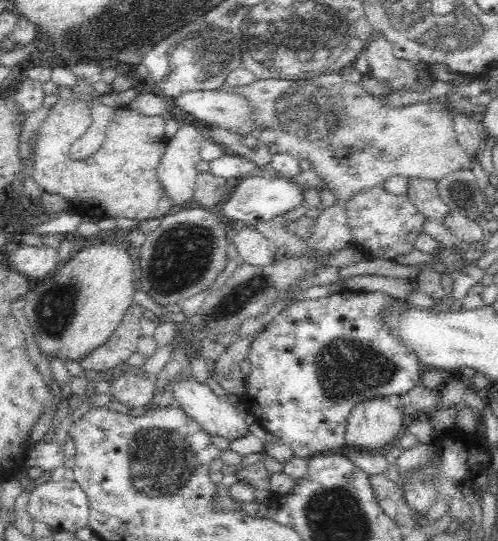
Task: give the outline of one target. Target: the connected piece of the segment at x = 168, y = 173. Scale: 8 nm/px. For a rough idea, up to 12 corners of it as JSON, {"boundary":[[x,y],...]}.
{"boundary":[[188,121],[168,138],[157,180],[176,210],[194,204],[199,148]]}

